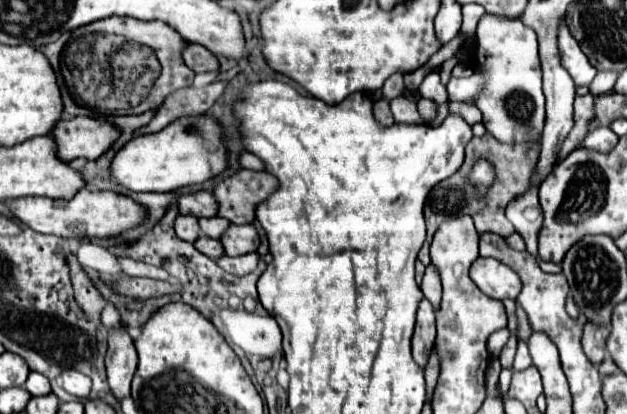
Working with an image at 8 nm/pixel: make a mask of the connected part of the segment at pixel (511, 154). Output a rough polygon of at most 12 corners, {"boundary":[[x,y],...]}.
{"boundary":[[473,137],[461,171],[477,157],[497,171],[483,201],[475,201],[479,235],[515,233],[505,207],[529,191],[539,141],[507,145]]}

